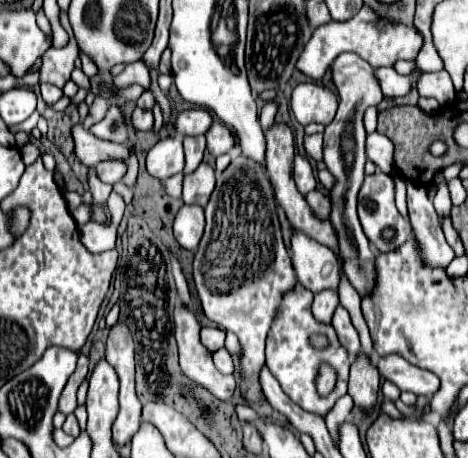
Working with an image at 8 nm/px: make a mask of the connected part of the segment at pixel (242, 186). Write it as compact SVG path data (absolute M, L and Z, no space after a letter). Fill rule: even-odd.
M242 155L234 157L230 165L218 175L216 189L206 205L206 231L200 241L200 247L194 257L194 283L198 297L202 301L204 315L214 321L220 329L230 329L242 347L242 357L240 357L240 377L242 381L238 383L240 395L246 403L258 405L264 417L274 417L274 409L266 401L262 387L260 387L260 369L264 367L264 345L266 337L270 331L270 325L276 317L278 305L284 297L284 293L292 291L296 287L296 273L290 261L290 255L286 251L286 245L282 241L282 229L278 225L278 215L274 209L274 189L270 183L268 173L260 167L254 165L254 161L246 161ZM210 289L232 289L228 295L212 293Z

